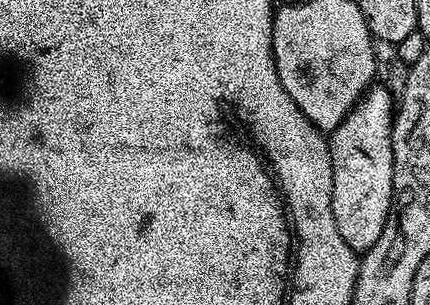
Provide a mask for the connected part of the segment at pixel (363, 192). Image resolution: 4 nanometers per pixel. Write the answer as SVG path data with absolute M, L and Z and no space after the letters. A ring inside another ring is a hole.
M375 84L371 89L360 98L358 104L350 110L345 116L345 120L341 120L341 124L336 130L330 131L329 145L331 148L331 163L333 164L333 220L337 220L337 232L341 232L341 240L345 240L345 244L349 244L349 248L356 252L366 252L377 244L377 240L381 236L381 232L385 228L387 218L391 214L393 199L393 148L391 147L391 128L393 125L393 115L396 113L397 106L393 101L393 95L386 85Z

